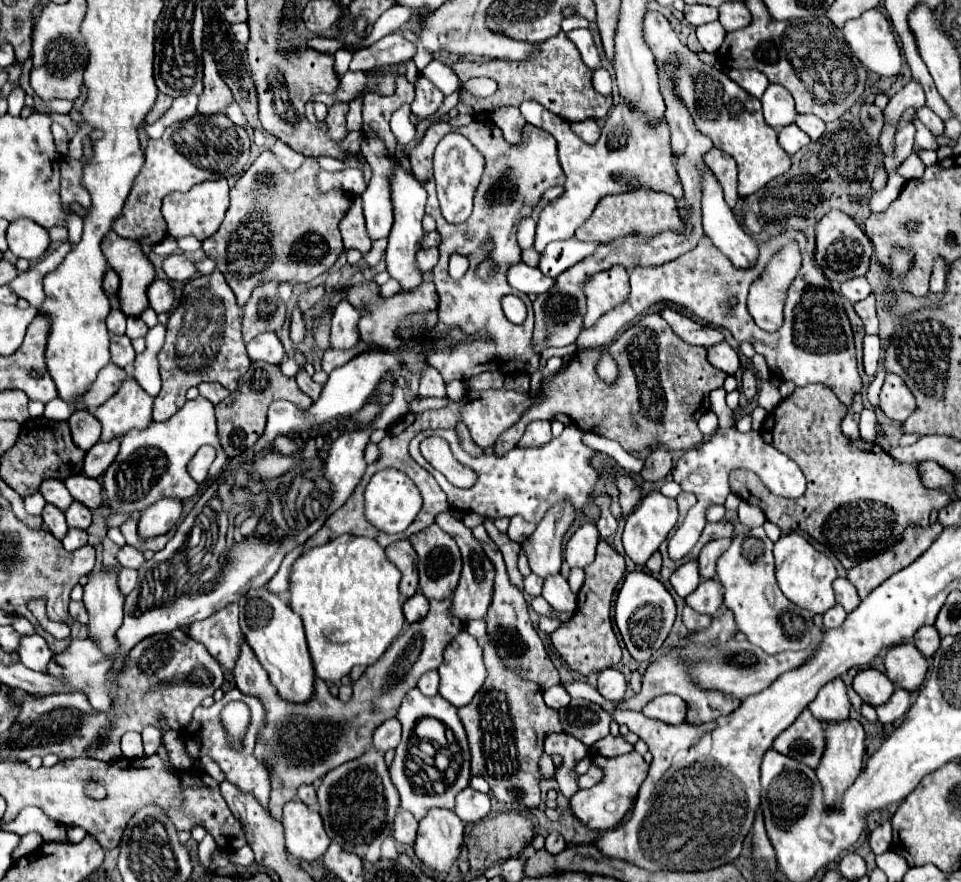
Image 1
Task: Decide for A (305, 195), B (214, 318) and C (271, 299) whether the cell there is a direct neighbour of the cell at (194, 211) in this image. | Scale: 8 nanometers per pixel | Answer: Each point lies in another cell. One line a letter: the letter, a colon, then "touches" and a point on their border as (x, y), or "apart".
A: touches (223, 217)
B: apart
C: apart

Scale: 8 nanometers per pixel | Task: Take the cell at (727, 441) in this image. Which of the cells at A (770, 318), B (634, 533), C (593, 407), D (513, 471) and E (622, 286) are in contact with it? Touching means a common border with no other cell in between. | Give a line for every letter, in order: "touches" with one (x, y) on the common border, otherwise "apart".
A: apart
B: touches (673, 530)
C: touches (710, 394)
D: apart
E: apart

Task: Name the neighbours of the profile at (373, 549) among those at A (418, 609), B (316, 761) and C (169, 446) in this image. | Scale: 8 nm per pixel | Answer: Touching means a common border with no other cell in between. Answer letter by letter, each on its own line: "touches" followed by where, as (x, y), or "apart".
A: touches (402, 611)
B: touches (387, 649)
C: apart

